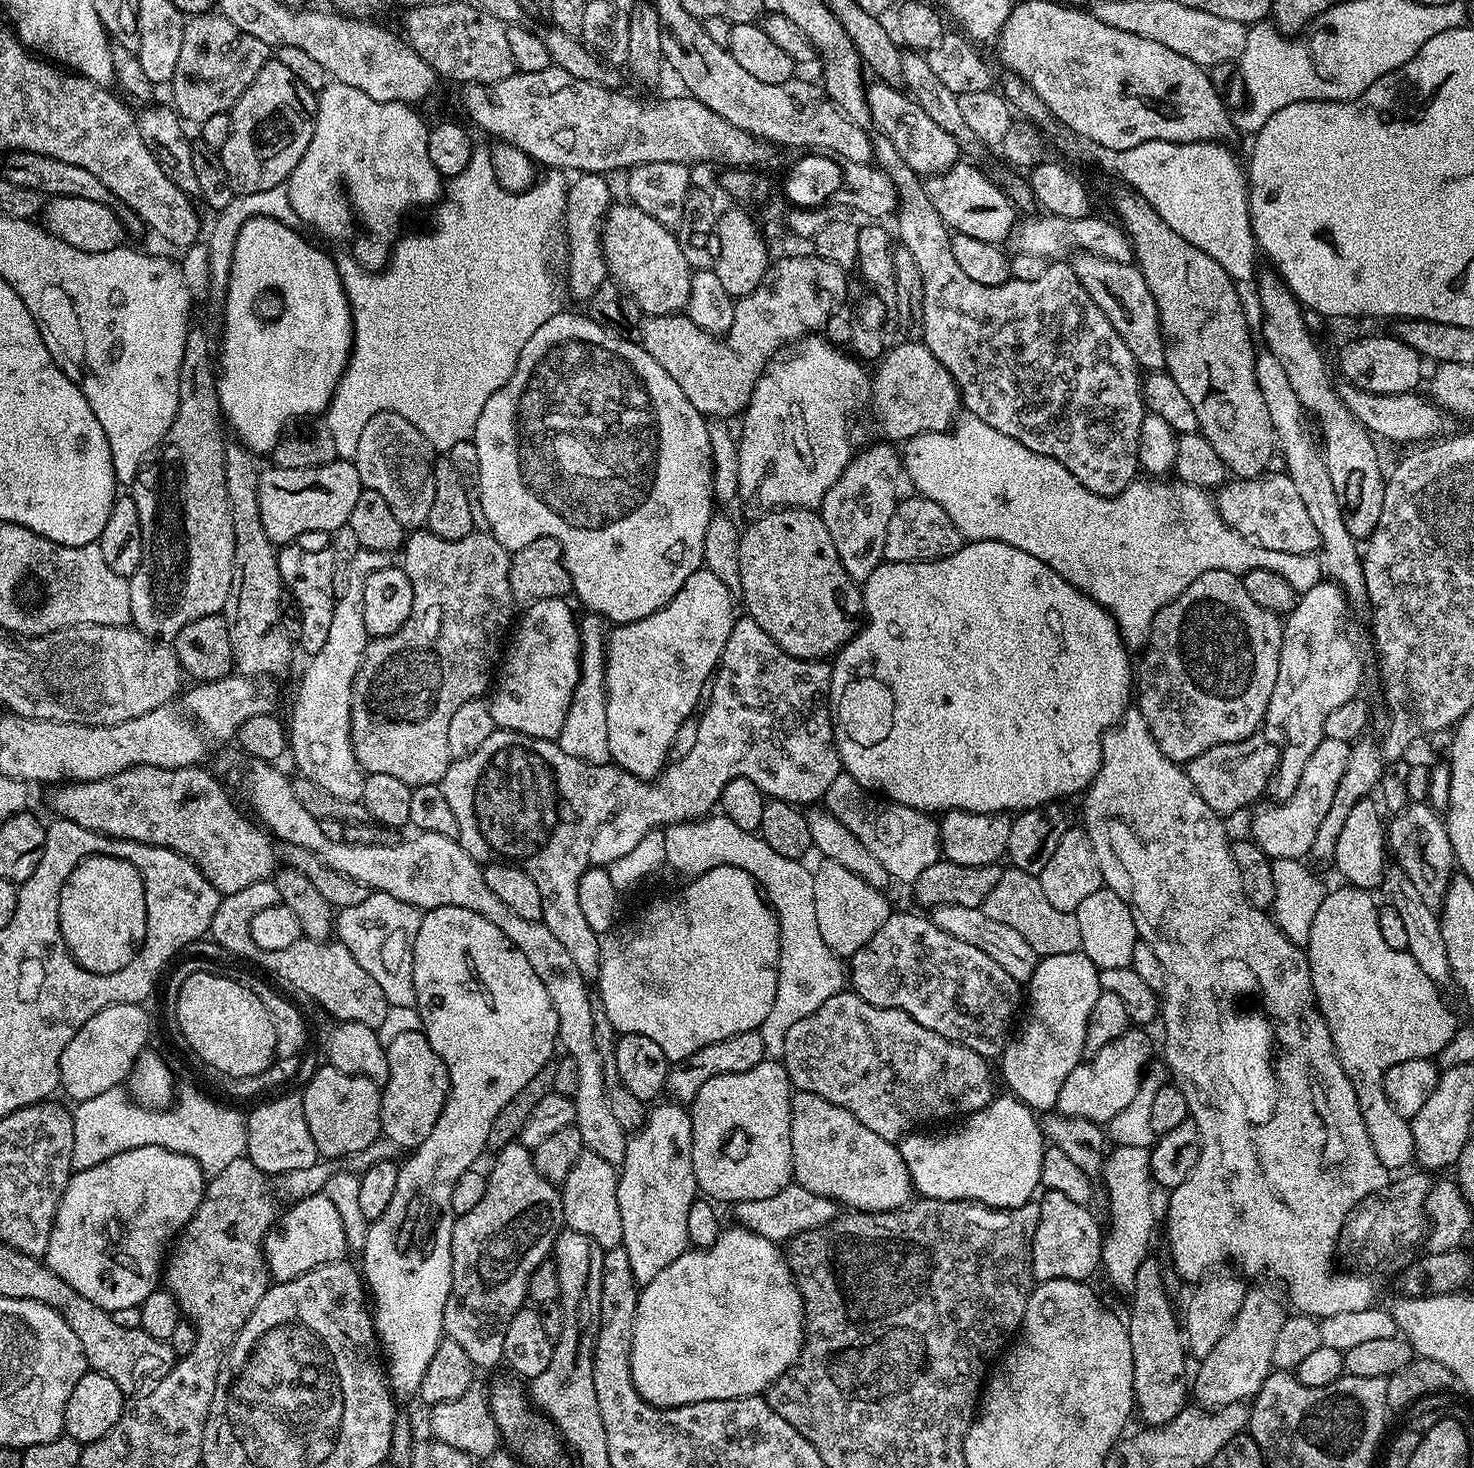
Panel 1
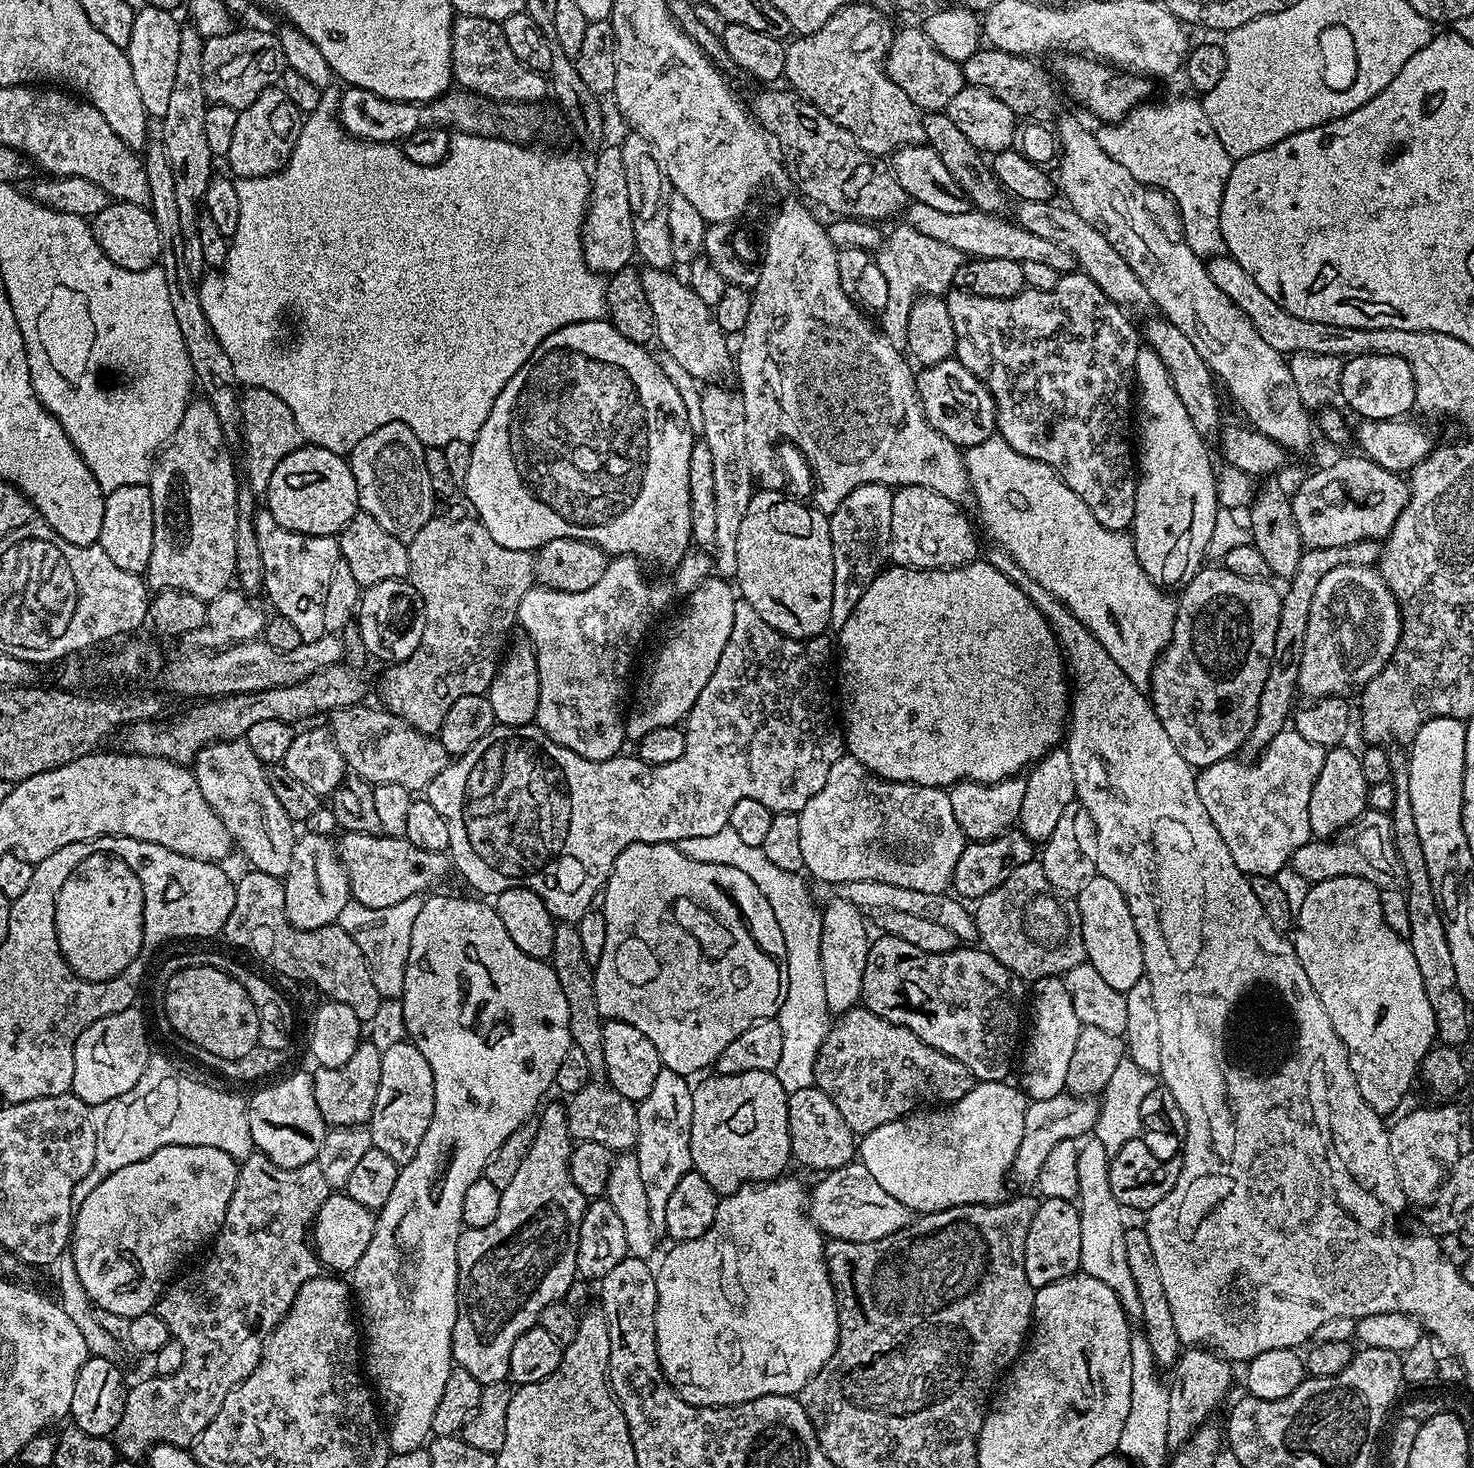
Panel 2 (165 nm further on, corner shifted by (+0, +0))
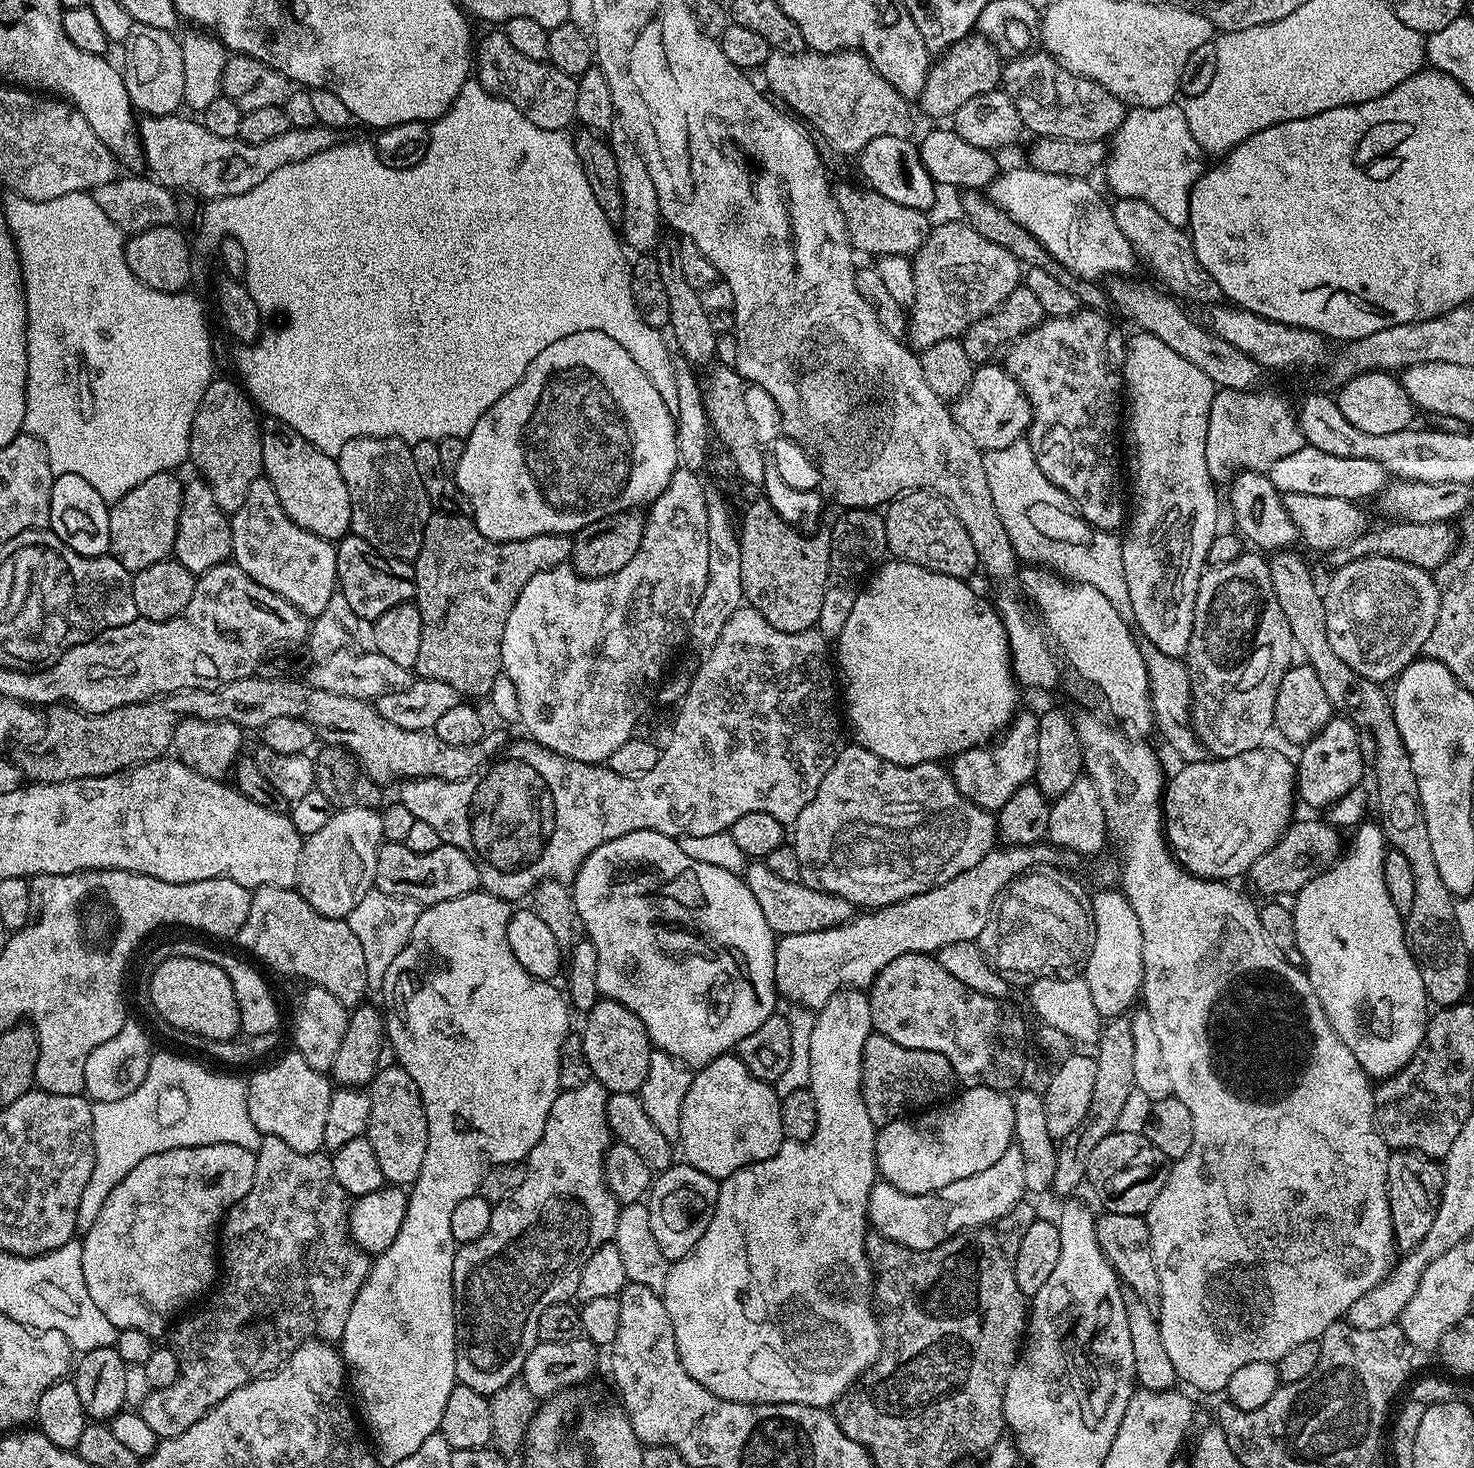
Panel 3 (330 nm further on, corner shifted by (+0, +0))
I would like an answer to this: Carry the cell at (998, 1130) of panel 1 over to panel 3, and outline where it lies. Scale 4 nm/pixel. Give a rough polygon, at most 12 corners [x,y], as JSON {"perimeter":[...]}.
{"perimeter":[[1008,1092],[892,1120],[876,1170],[906,1194],[978,1174],[1013,1147]]}

